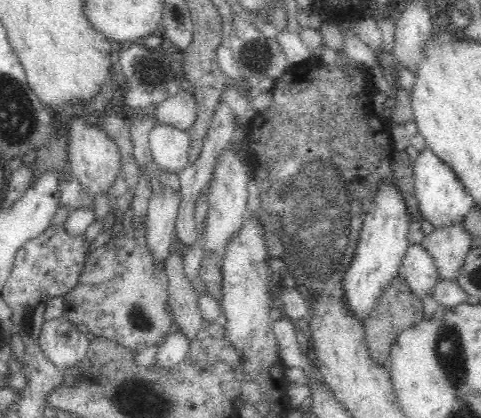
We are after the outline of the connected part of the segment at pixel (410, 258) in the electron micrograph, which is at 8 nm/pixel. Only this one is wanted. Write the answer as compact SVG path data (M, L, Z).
M421 243L408 245L398 273L407 280L407 286L411 288L411 292L419 296L421 301L427 294L432 293L433 286L438 280L433 256L423 248Z

